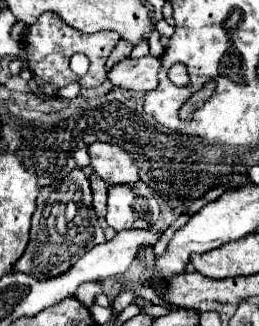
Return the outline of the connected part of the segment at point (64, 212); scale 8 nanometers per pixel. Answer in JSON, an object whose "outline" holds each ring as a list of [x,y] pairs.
{"outline":[[[58,181],[58,185],[48,185],[42,187],[38,193],[38,207],[32,215],[32,231],[30,231],[30,241],[24,251],[24,255],[16,263],[16,273],[30,273],[30,277],[56,277],[58,273],[66,273],[78,257],[88,253],[94,245],[104,243],[104,229],[98,223],[98,217],[94,217],[94,207],[92,207],[92,193],[90,193],[90,183],[88,181]]]}

